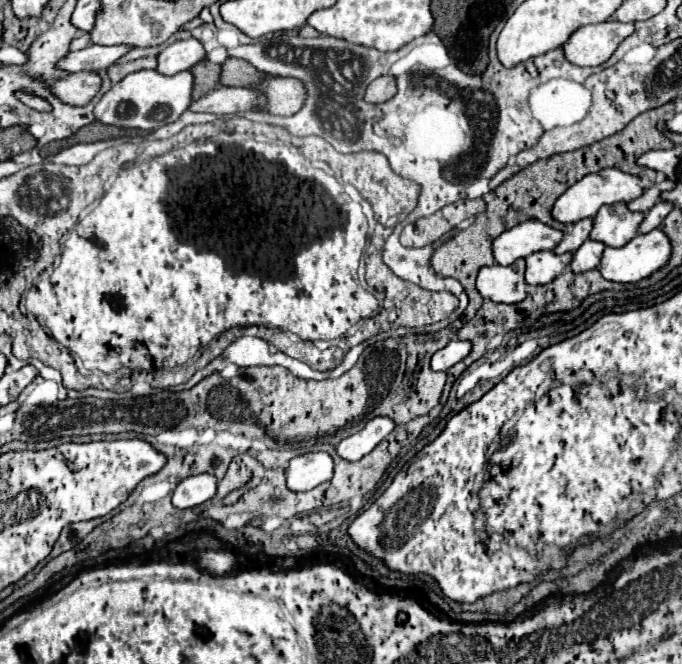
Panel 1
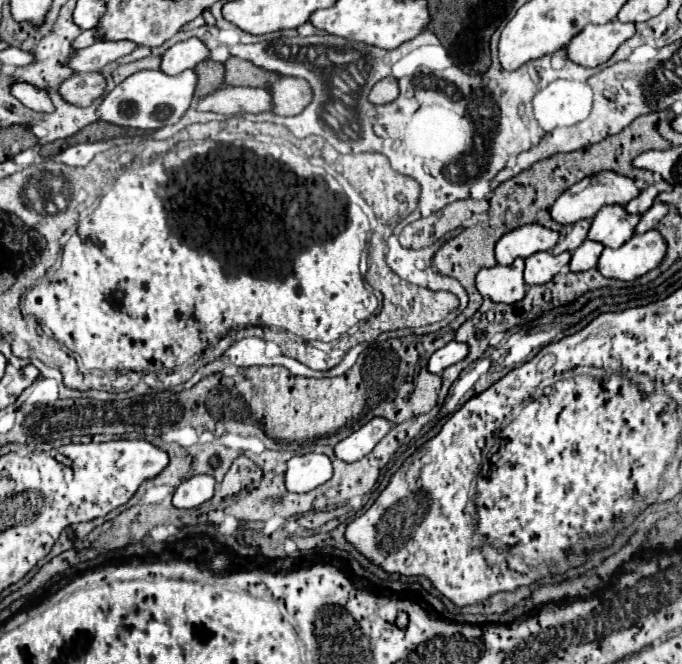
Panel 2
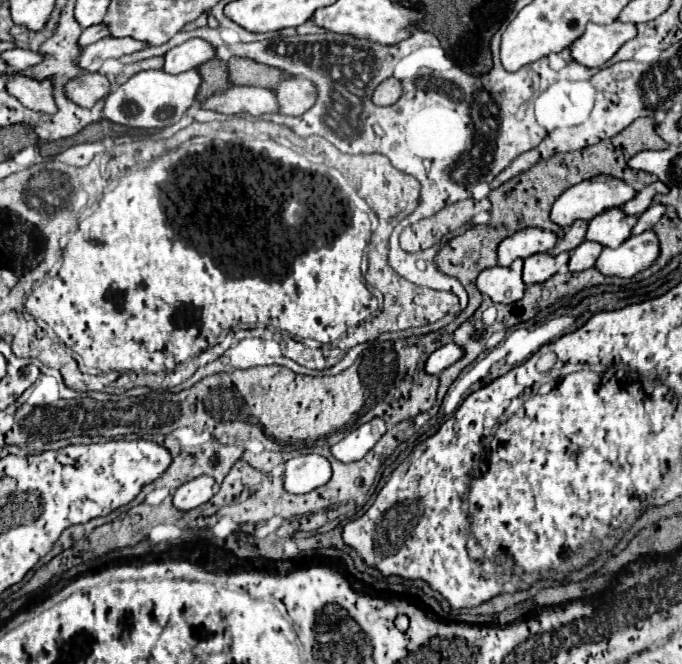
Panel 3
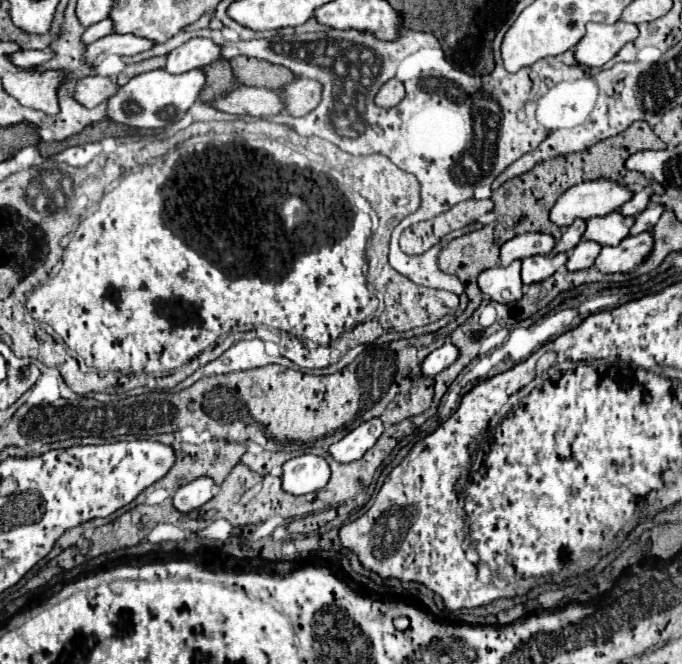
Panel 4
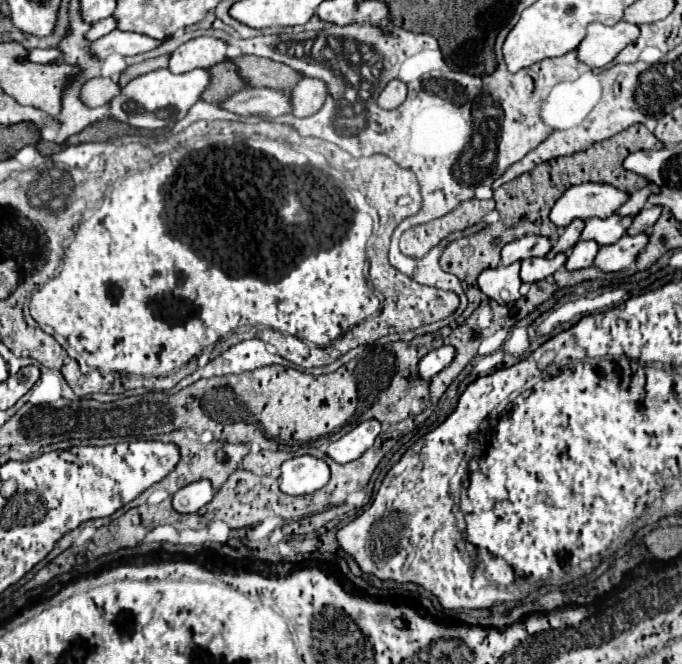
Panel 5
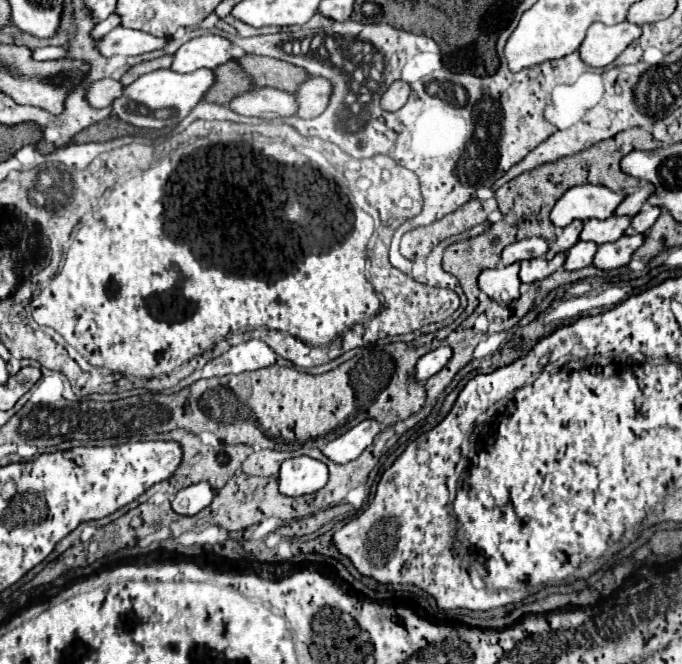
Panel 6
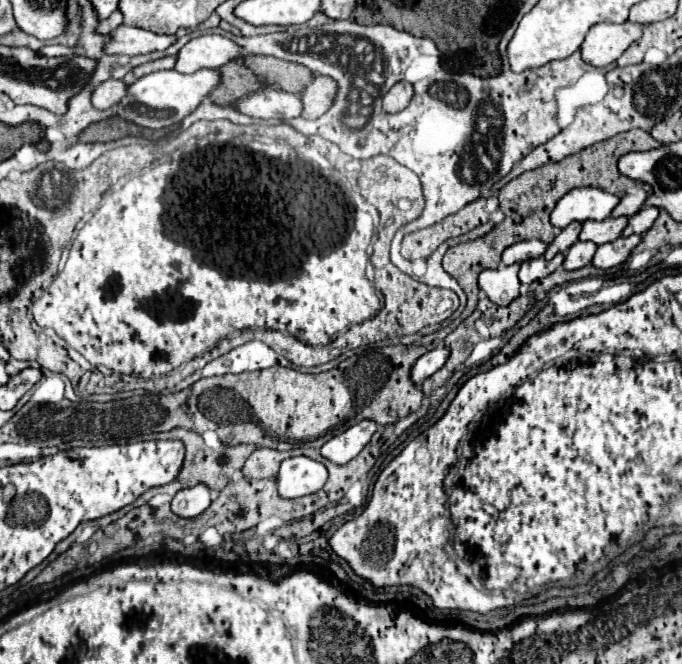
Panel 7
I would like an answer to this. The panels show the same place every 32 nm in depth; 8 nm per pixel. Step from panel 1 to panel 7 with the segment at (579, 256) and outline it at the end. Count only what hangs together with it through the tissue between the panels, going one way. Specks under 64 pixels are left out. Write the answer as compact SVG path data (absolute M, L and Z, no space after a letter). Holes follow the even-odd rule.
M576 242L572 244L572 248L566 252L566 258L564 258L564 268L566 270L578 270L578 268L584 268L590 264L592 256L596 252L596 244L594 242Z

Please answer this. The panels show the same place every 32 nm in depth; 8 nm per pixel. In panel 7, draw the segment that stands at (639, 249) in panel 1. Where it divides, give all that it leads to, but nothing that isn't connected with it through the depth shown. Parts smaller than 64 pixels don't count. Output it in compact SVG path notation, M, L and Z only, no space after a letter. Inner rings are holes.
M632 234L628 238L620 236L618 240L614 242L608 242L608 244L600 244L594 258L592 258L592 264L598 266L598 268L612 268L620 262L624 262L628 258L628 254L632 252L632 248L636 248L636 244L640 242L640 236L638 234Z

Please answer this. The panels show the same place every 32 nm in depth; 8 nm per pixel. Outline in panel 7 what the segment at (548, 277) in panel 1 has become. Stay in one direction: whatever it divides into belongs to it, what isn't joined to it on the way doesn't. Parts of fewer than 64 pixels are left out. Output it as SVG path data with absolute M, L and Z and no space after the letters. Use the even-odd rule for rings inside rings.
M556 254L552 260L544 260L544 258L526 260L520 266L518 278L520 278L522 284L532 284L534 280L540 280L540 278L552 274L558 266L562 266L562 262L564 262L564 256L562 254Z

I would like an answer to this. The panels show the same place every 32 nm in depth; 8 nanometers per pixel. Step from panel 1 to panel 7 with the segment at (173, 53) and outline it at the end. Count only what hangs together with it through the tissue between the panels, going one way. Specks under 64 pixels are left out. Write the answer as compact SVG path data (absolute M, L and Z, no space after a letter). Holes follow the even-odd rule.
M204 34L190 40L176 56L174 70L192 74L202 68L220 68L242 56L244 48L240 48L232 38L220 34Z

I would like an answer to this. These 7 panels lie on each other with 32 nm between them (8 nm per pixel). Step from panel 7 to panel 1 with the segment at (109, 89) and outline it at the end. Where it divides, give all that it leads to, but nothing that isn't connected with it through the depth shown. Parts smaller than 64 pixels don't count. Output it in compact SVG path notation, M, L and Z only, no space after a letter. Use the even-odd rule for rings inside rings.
M78 72L58 80L52 90L64 104L86 106L100 92L100 84L102 78L96 72Z

